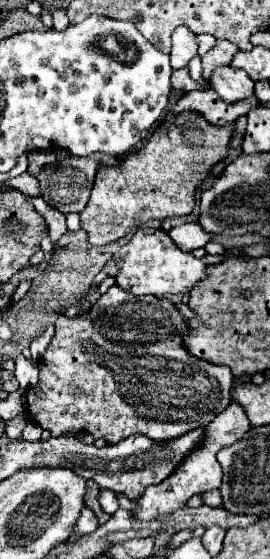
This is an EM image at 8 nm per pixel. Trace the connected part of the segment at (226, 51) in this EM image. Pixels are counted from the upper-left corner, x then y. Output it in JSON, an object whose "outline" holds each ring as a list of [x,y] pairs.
{"outline":[[[216,39],[216,45],[202,57],[204,79],[210,79],[212,71],[218,65],[228,65],[236,53],[238,53],[238,47],[234,43],[228,43],[226,39]]]}

